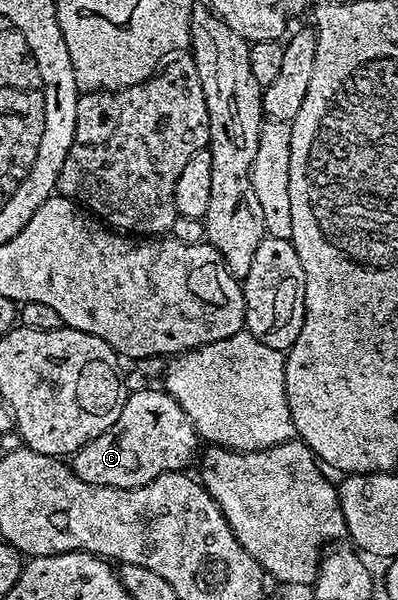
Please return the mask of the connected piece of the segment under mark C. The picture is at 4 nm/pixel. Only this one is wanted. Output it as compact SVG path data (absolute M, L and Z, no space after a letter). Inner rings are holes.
M147 388L129 393L122 404L122 412L118 412L118 420L114 420L114 424L110 424L110 428L106 428L102 436L94 436L94 440L90 440L81 450L71 455L70 465L78 480L86 480L86 484L102 484L119 490L129 490L135 486L147 486L163 474L183 471L184 465L192 457L197 457L196 442L198 443L196 428L186 412L182 412L178 400L170 397L163 388Z

